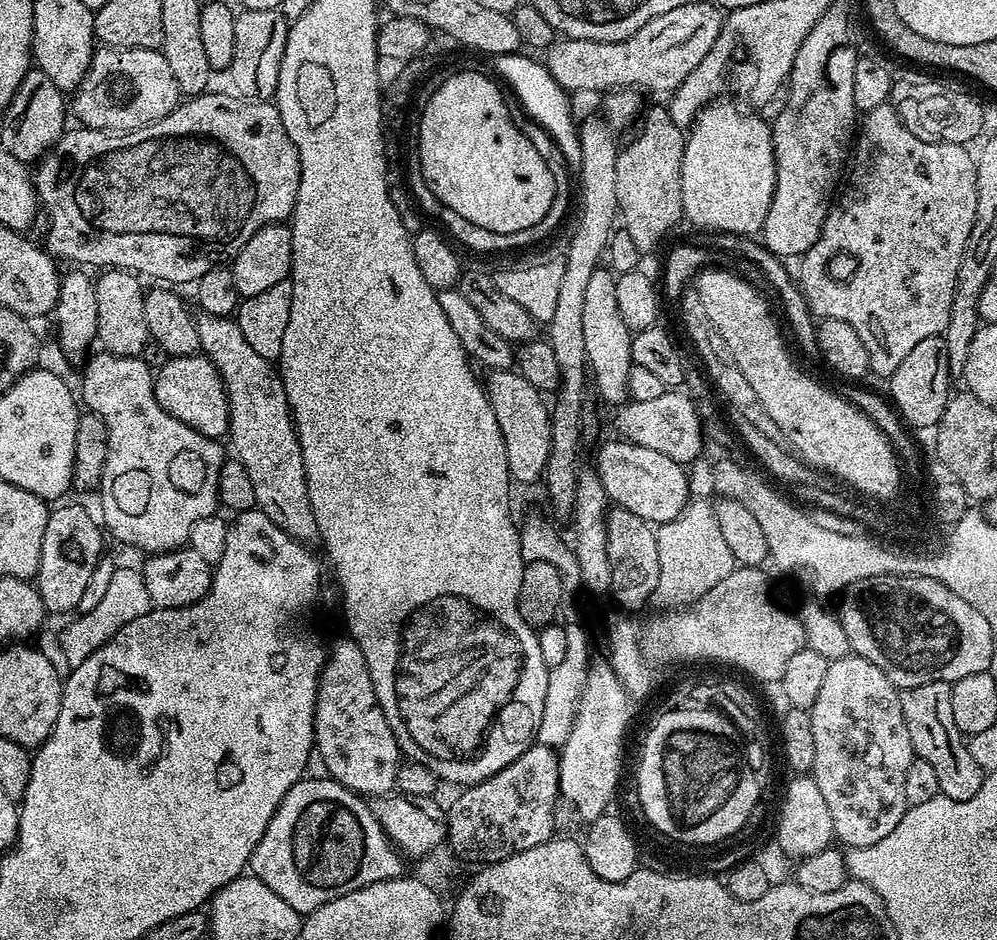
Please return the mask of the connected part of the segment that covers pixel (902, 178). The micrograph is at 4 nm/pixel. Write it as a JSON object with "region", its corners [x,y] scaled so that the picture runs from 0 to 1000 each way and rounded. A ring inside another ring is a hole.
{"region":[[[894,110],[866,120],[861,144],[857,149],[857,165],[853,170],[853,182],[849,187],[849,191],[855,195],[855,201],[844,213],[842,210],[841,215],[836,216],[830,222],[830,231],[826,234],[816,262],[812,262],[812,266],[808,266],[805,272],[801,273],[800,301],[810,322],[811,333],[818,338],[840,340],[849,343],[849,347],[857,347],[861,360],[865,360],[871,373],[872,393],[876,397],[880,396],[884,402],[895,400],[897,394],[901,394],[905,381],[909,381],[909,377],[913,377],[913,372],[917,372],[921,364],[946,355],[949,351],[949,343],[953,343],[953,321],[957,321],[961,287],[965,283],[965,270],[969,266],[969,257],[973,253],[973,245],[977,240],[981,219],[979,172],[976,163],[973,164],[971,161],[972,159],[966,153],[938,153],[937,151],[925,151],[925,147],[917,147],[917,143],[913,143],[913,138],[909,138],[909,134],[901,126]]]}

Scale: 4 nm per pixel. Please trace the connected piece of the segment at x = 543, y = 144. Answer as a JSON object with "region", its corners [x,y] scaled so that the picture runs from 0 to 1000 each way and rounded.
{"region":[[[497,86],[493,94],[497,94],[497,102],[502,102],[502,111],[506,111],[506,119],[510,119],[510,128],[514,128],[514,136],[518,136],[518,140],[522,140],[522,145],[526,145],[526,149],[530,149],[530,157],[534,157],[534,162],[538,162],[538,166],[542,166],[542,174],[546,174],[546,179],[550,179],[550,187],[554,187],[554,213],[550,213],[550,221],[546,221],[546,226],[542,226],[542,234],[534,234],[534,238],[526,238],[526,243],[514,243],[514,247],[502,247],[502,243],[485,243],[485,238],[476,239],[475,236],[465,232],[465,238],[461,238],[461,247],[465,247],[465,243],[469,243],[469,247],[465,247],[465,251],[461,251],[461,247],[452,247],[452,252],[464,263],[483,268],[516,264],[542,254],[559,240],[565,232],[570,217],[570,194],[568,191],[570,183],[558,153],[550,144],[546,146],[546,149],[538,149],[538,145],[530,145],[530,136],[536,136],[539,132],[527,122],[522,112],[510,111],[512,96],[507,90]]]}

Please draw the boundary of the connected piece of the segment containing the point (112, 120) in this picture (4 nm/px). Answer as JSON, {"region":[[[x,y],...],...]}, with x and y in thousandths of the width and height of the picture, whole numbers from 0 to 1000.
{"region":[[[100,49],[93,54],[90,70],[71,103],[70,119],[83,135],[124,141],[166,126],[182,106],[181,93],[171,79],[163,55],[154,51]]]}

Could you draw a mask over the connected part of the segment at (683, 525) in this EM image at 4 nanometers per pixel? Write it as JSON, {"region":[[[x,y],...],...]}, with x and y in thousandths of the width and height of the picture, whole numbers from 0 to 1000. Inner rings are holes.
{"region":[[[691,535],[690,539],[672,555],[661,559],[657,563],[660,577],[660,615],[659,631],[671,638],[671,644],[686,645],[699,638],[708,628],[720,623],[728,611],[739,603],[739,596],[730,583],[725,582],[724,568],[721,567],[720,555],[715,549],[715,541],[706,536]]]}

